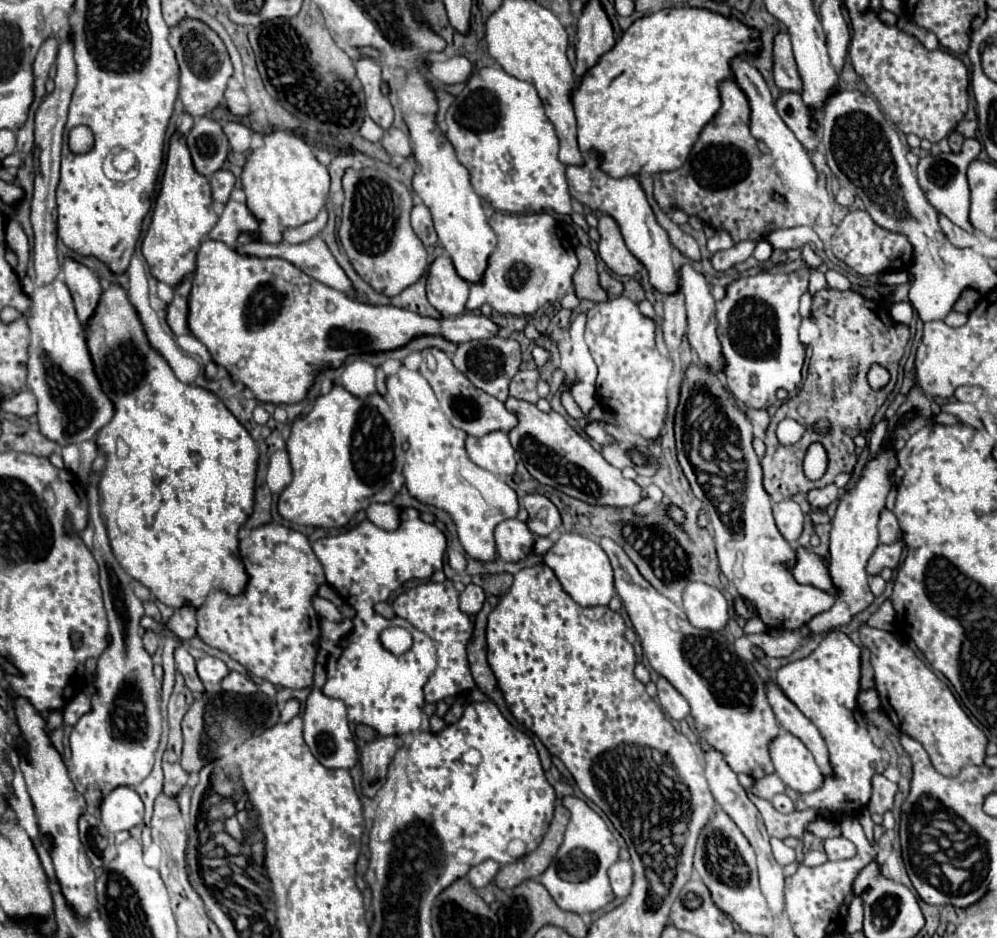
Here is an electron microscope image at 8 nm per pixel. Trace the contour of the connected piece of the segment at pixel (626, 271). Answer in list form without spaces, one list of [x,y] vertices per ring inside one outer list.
[[[601,215],[597,229],[601,233],[599,255],[613,273],[617,273],[617,275],[635,275],[635,273],[643,271],[641,261],[625,247],[619,223],[613,217]]]

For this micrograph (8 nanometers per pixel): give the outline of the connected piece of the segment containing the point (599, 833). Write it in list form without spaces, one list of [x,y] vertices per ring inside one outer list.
[[[565,797],[563,805],[571,813],[567,831],[565,831],[565,841],[559,847],[553,863],[539,877],[539,883],[549,891],[553,901],[563,911],[571,911],[577,915],[595,913],[615,899],[607,879],[607,869],[617,861],[619,845],[613,833],[607,829],[605,821],[585,801],[577,797]]]

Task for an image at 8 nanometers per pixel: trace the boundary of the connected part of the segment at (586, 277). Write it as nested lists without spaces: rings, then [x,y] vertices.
[[[579,245],[575,249],[577,259],[579,259],[579,269],[573,275],[573,283],[575,283],[575,291],[579,299],[589,299],[589,301],[605,301],[607,293],[603,291],[603,287],[599,285],[599,273],[597,273],[597,257],[589,247]]]

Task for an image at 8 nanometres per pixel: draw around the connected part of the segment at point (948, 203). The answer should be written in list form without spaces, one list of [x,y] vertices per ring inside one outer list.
[[[973,137],[973,139],[965,139],[959,153],[927,155],[927,157],[921,157],[917,165],[917,181],[927,201],[937,209],[937,213],[945,215],[949,221],[953,221],[957,227],[969,233],[975,229],[969,225],[969,185],[967,185],[965,171],[967,171],[967,165],[979,155],[979,151],[981,151],[981,143]]]

